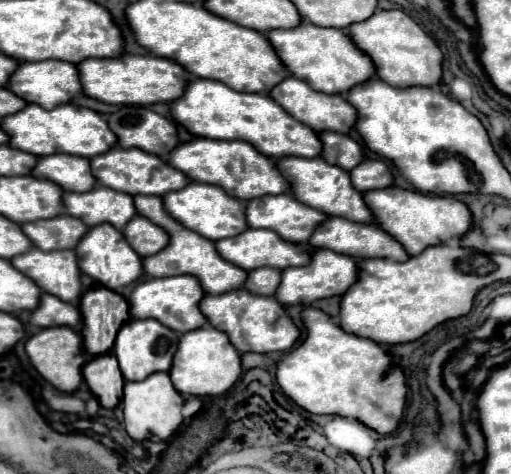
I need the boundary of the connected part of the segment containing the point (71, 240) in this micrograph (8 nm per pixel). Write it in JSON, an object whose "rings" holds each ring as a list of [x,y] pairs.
{"rings":[[[60,214],[48,220],[36,220],[20,226],[30,242],[40,250],[64,250],[76,248],[80,236],[88,230],[80,220]]]}

